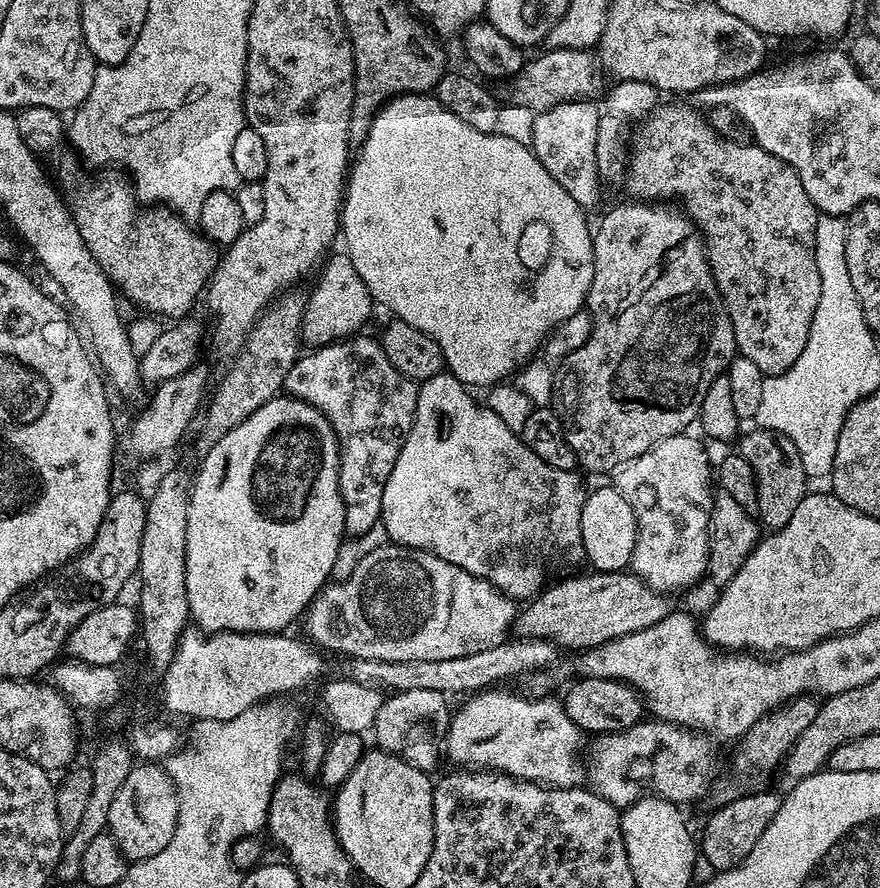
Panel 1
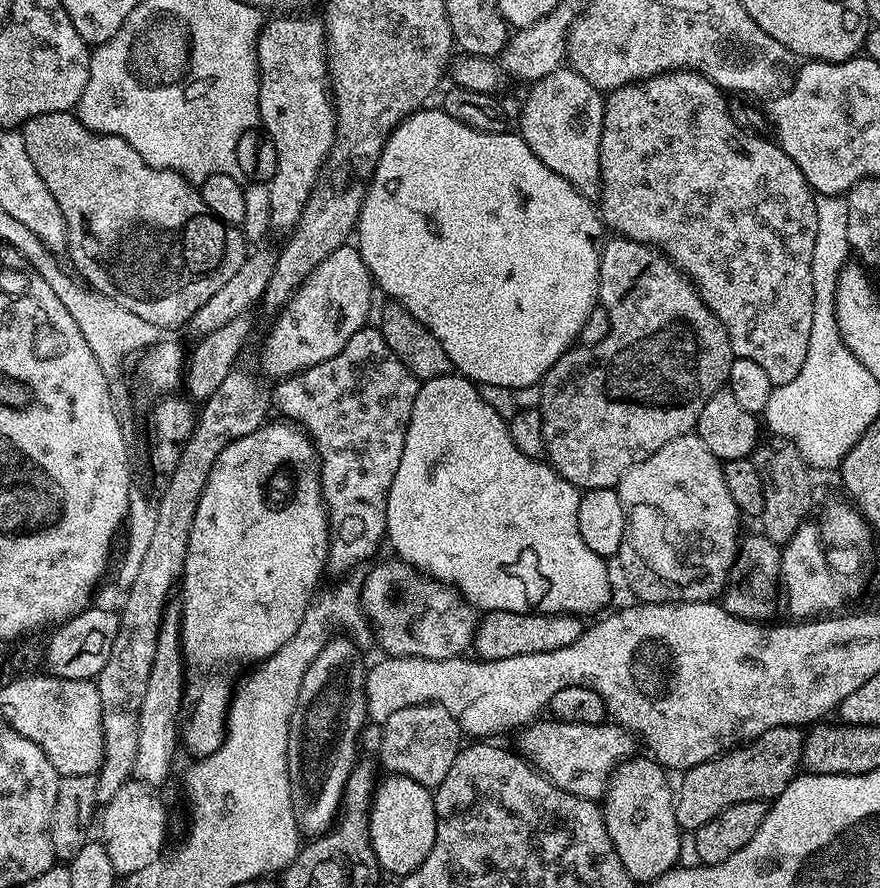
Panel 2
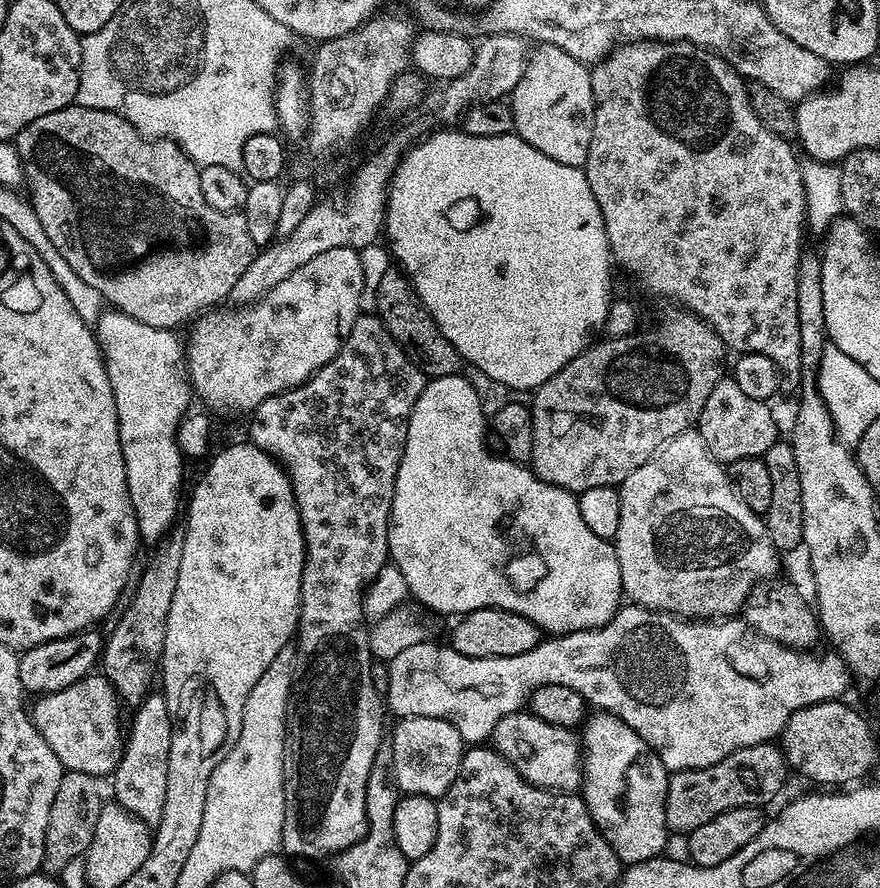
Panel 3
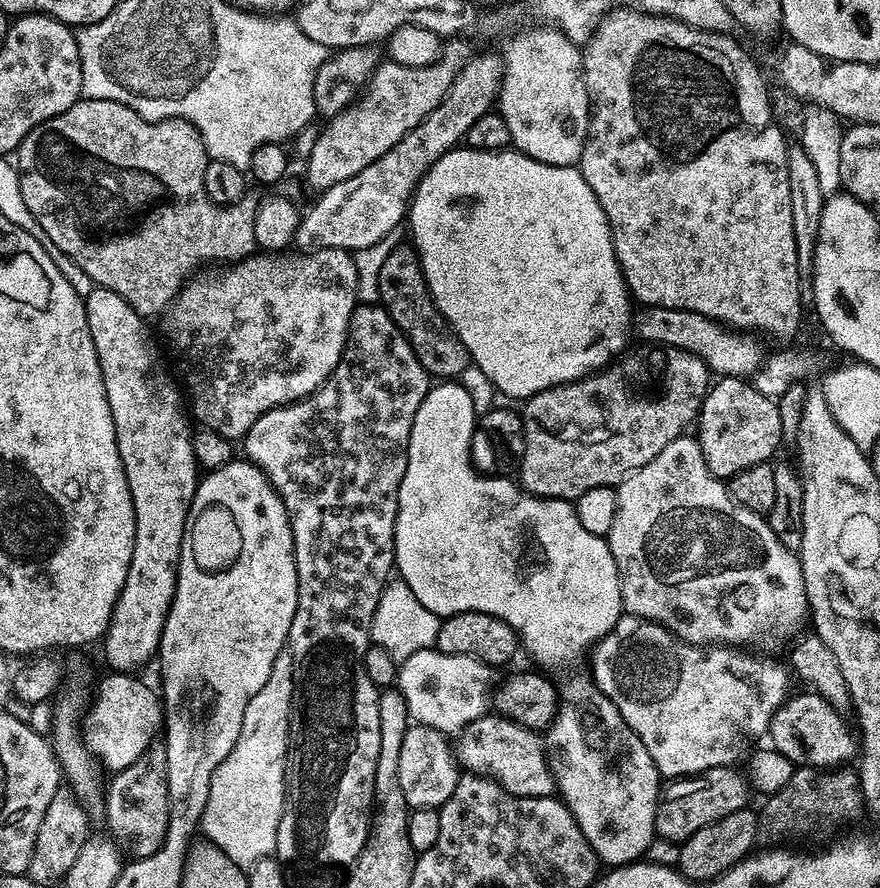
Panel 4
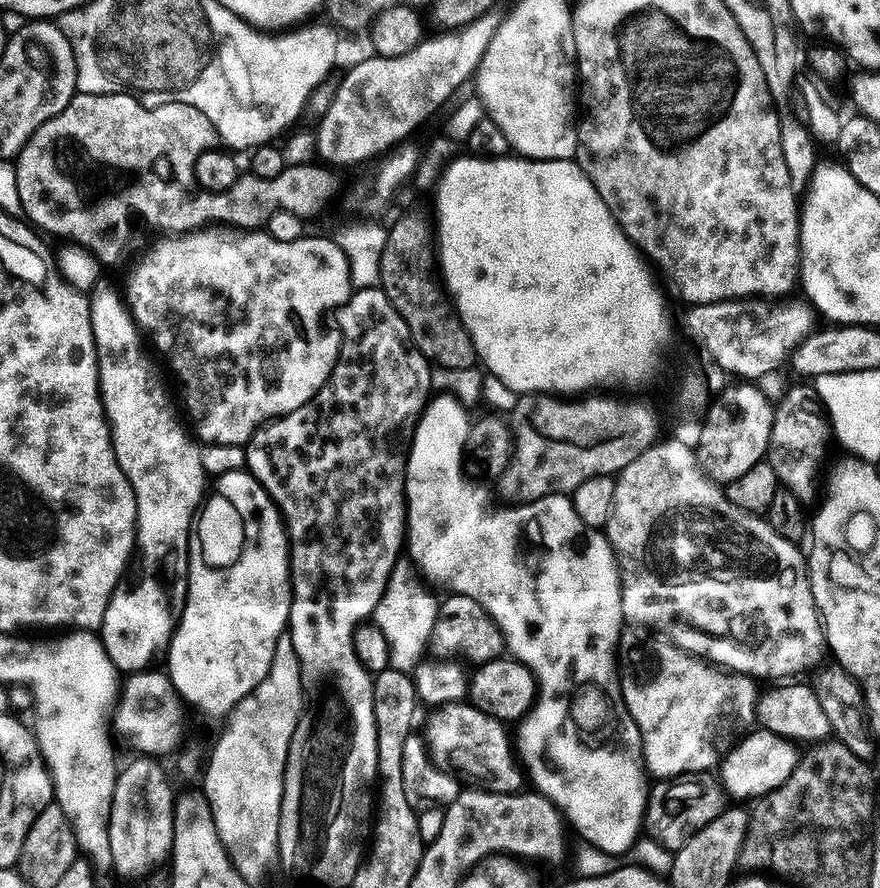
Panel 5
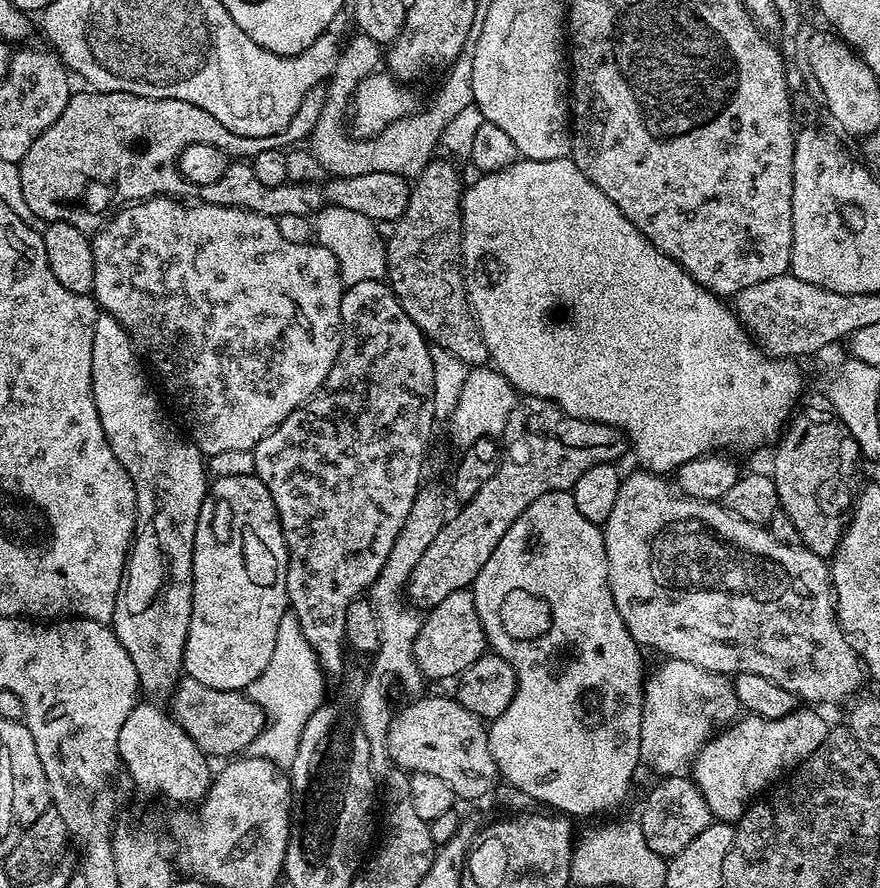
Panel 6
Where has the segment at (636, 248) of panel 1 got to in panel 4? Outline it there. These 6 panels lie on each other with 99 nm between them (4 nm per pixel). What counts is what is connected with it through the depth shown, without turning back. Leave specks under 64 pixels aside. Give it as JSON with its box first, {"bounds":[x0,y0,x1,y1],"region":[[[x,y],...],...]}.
{"bounds":[518,346,710,502],"region":[[[652,346],[647,349],[649,352],[625,351],[619,358],[613,359],[612,363],[603,370],[597,370],[580,380],[571,380],[569,384],[554,384],[552,387],[535,392],[533,396],[527,397],[523,401],[522,415],[524,418],[524,455],[519,461],[520,476],[518,483],[525,492],[530,492],[534,496],[543,496],[554,500],[567,500],[575,502],[579,496],[586,494],[586,490],[594,490],[598,486],[611,488],[619,485],[630,473],[636,472],[646,462],[650,462],[654,457],[666,450],[674,438],[685,435],[688,423],[695,421],[700,415],[700,408],[704,404],[704,396],[710,387],[710,369],[704,360],[693,352],[684,352],[680,348],[670,348],[667,346]]]}

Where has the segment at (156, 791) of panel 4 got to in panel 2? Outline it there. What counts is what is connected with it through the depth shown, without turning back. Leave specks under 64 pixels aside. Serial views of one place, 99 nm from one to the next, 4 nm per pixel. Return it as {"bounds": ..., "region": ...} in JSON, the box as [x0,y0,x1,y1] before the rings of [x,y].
{"bounds":[132,606,186,786],"region":[[[168,606],[160,619],[154,660],[150,662],[150,678],[146,682],[146,695],[142,701],[142,714],[138,714],[138,754],[134,757],[132,774],[143,784],[161,786],[172,772],[172,751],[178,748],[178,717],[182,712],[185,687],[186,665],[180,651],[180,609]]]}

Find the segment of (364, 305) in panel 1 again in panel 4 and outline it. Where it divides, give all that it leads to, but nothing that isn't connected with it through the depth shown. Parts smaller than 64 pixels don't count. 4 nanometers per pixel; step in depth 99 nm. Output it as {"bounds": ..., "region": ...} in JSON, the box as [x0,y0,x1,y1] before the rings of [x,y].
{"bounds":[166,248,358,442],"region":[[[318,248],[315,250],[305,251],[303,254],[296,254],[300,256],[288,255],[289,254],[253,254],[251,256],[243,257],[243,259],[241,259],[239,262],[236,262],[240,264],[234,265],[229,272],[222,273],[220,277],[197,275],[195,278],[189,279],[188,283],[180,289],[179,296],[172,301],[172,306],[166,313],[166,319],[168,319],[168,340],[170,343],[172,343],[173,350],[180,355],[180,364],[182,367],[184,367],[184,380],[186,383],[188,383],[189,394],[192,395],[192,404],[190,400],[191,415],[195,417],[195,419],[197,416],[197,418],[201,420],[201,425],[203,425],[204,428],[214,430],[218,434],[222,434],[226,439],[233,442],[239,441],[241,438],[243,438],[244,435],[250,430],[250,426],[254,426],[254,422],[258,422],[258,418],[262,414],[269,412],[271,408],[282,408],[285,404],[291,404],[297,400],[302,400],[311,396],[312,393],[315,392],[325,380],[327,380],[330,373],[332,373],[334,370],[334,366],[338,366],[340,355],[344,352],[344,343],[348,341],[348,323],[352,317],[352,311],[358,306],[358,293],[356,290],[356,261],[353,253],[343,248]]]}

